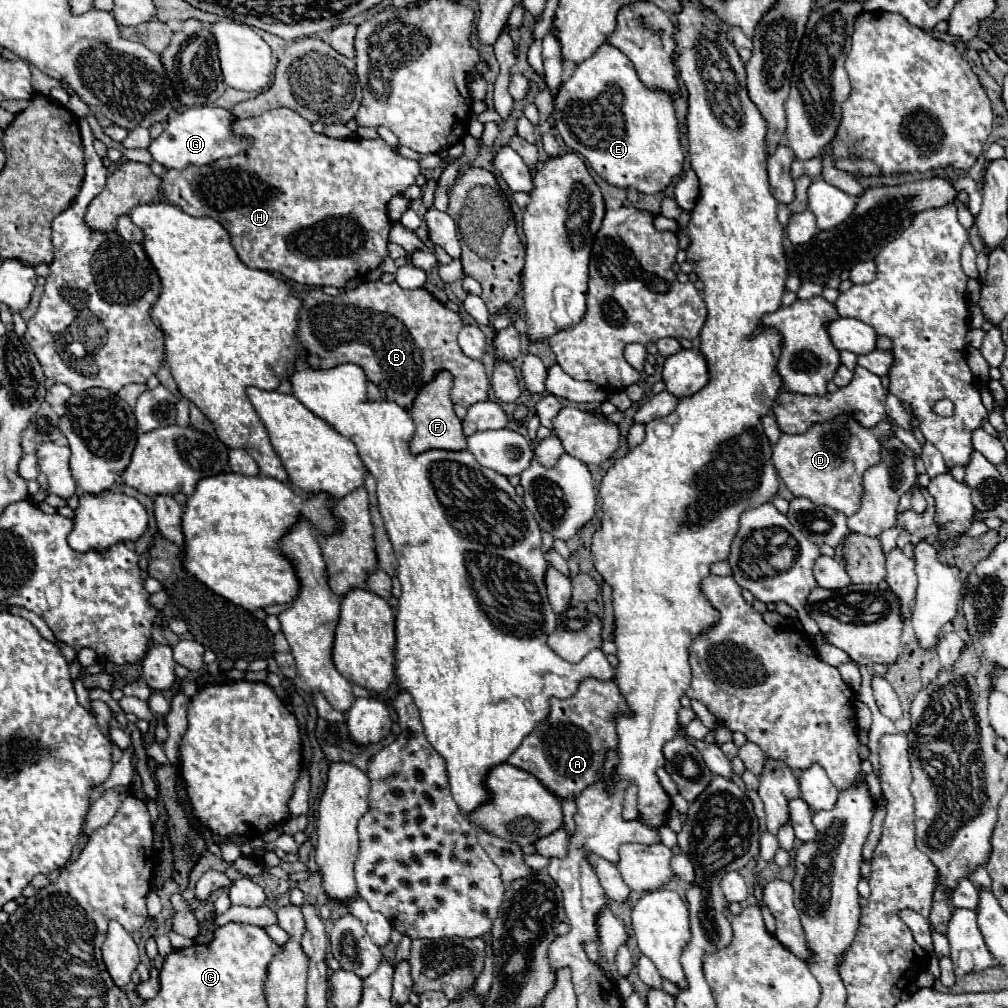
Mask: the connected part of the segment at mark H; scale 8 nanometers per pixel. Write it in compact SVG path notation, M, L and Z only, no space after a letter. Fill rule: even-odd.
M274 108L274 110L268 110L256 118L248 118L248 120L236 120L234 126L232 126L232 132L236 136L242 136L242 138L250 138L252 144L246 152L238 154L238 156L232 156L232 158L220 158L216 160L214 164L208 164L208 166L202 166L202 168L188 168L186 172L178 172L178 170L168 170L164 176L162 176L162 192L164 196L174 204L174 206L180 206L186 214L192 214L192 216L216 216L222 226L226 228L226 232L230 234L230 242L238 254L238 258L248 266L248 268L256 268L256 270L268 270L268 272L280 272L284 274L286 278L298 282L298 284L304 284L304 286L336 286L336 288L344 288L346 282L350 278L356 278L356 276L362 276L362 264L364 264L364 274L370 272L372 268L378 268L380 262L388 256L388 250L386 250L386 244L388 244L388 230L390 230L390 220L388 220L388 214L386 214L386 204L390 202L392 196L396 194L402 194L410 184L414 184L416 176L420 174L420 164L412 158L406 158L398 146L390 146L388 142L384 142L382 138L372 138L372 140L366 140L366 138L360 138L360 136L350 136L350 138L330 138L330 136L324 136L324 134L316 134L312 132L310 128L310 122L304 120L298 112L290 110L290 108Z

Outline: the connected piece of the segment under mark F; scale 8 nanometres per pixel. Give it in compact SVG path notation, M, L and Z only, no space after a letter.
M440 370L418 392L412 406L408 408L408 412L410 412L410 416L412 416L414 424L416 424L416 434L410 440L412 454L420 454L420 452L430 450L430 448L442 448L442 450L464 450L466 448L466 436L462 434L460 418L452 410L450 388L452 388L452 376L448 374L448 370Z

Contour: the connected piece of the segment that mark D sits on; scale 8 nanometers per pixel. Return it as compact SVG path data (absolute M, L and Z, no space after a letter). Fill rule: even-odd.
M838 416L834 418L834 424L814 424L804 434L782 434L772 448L772 462L794 496L804 496L850 516L860 506L862 472L880 462L880 438L890 432L892 428L886 420L866 430L850 416Z

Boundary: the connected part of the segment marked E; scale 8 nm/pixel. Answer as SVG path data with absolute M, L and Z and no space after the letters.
M604 42L596 52L580 62L572 76L562 84L556 96L556 128L566 146L586 158L594 172L598 172L608 184L620 188L636 188L638 192L660 192L674 176L682 172L684 152L680 146L678 124L672 108L672 98L660 88L648 88L640 82L632 62L616 50L610 42Z

